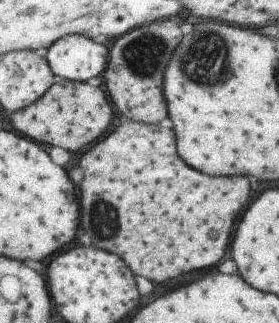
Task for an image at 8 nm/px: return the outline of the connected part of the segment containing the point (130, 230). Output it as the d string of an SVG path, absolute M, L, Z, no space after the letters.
M125 121L106 139L92 145L80 165L86 175L80 189L82 227L92 235L92 243L108 251L118 251L134 275L142 275L154 283L166 283L184 273L220 263L230 245L232 225L252 195L248 177L210 177L190 167L178 155L174 131L158 125Z

